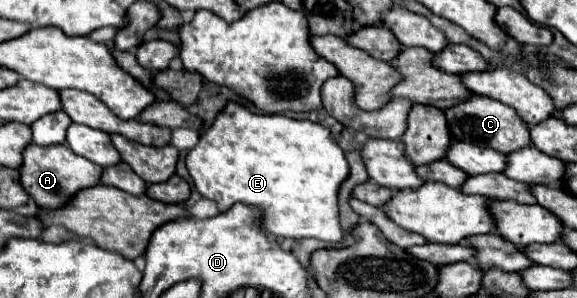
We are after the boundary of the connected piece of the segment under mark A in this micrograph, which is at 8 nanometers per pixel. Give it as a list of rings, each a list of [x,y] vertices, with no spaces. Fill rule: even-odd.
[[[31,143],[23,153],[23,165],[19,173],[21,173],[21,183],[25,191],[35,199],[35,203],[41,209],[55,211],[65,207],[81,189],[101,183],[103,169],[99,165],[93,165],[91,161],[85,161],[85,157],[77,157],[67,145],[39,147]]]

